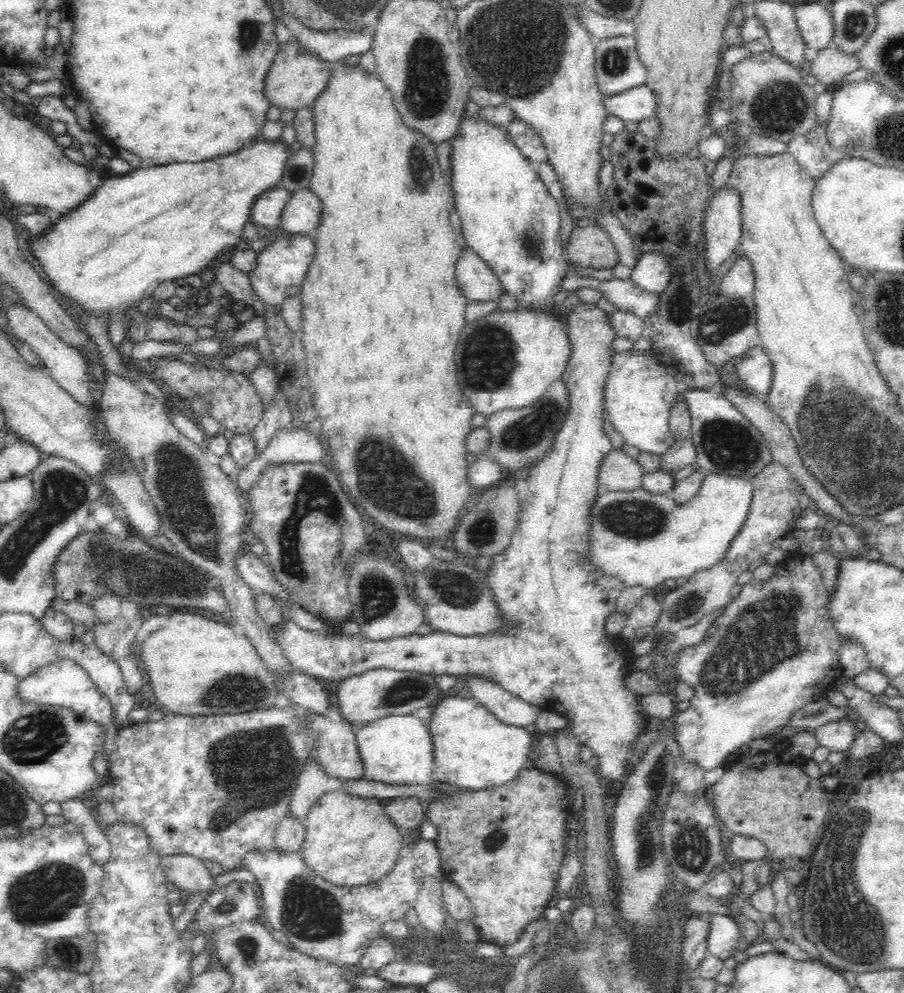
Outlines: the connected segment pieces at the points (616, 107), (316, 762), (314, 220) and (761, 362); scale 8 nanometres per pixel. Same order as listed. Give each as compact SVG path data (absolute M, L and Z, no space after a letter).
M644 83L616 96L602 98L602 102L608 113L624 119L624 122L639 123L656 117L660 108L660 95L648 83Z
M318 756L308 758L298 774L289 811L295 818L306 820L312 804L318 802L320 795L333 790L336 783L337 780L324 769Z
M310 187L292 192L282 212L283 232L314 234L322 220L322 201Z
M761 345L750 348L734 361L734 371L756 398L764 400L768 398L772 388L774 367Z

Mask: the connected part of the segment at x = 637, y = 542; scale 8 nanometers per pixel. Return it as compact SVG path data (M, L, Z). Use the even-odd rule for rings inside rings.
M707 474L698 494L678 503L672 512L664 511L664 495L667 494L653 493L644 488L633 491L603 490L592 506L592 565L616 575L622 579L624 586L640 584L647 589L656 587L668 578L680 582L698 572L710 570L729 554L732 542L742 530L753 499L753 488L750 482L735 476Z

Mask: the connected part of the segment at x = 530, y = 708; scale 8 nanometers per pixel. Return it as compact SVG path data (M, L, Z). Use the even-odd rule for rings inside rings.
M468 676L461 681L470 690L472 698L506 724L519 727L531 726L535 724L542 711L539 706L522 700L491 680Z

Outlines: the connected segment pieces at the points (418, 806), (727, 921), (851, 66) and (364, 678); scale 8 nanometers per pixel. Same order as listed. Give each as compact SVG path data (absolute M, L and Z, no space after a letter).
M414 795L392 798L385 810L389 818L407 834L417 831L427 816L426 806Z
M710 915L710 934L708 934L708 951L727 961L734 961L737 955L738 940L742 938L740 926L734 918L726 915Z
M830 44L824 50L817 52L815 58L810 60L805 72L814 74L818 81L830 86L842 82L848 74L860 68L857 53L850 53Z
M372 669L340 681L336 690L336 704L340 718L350 721L355 727L368 719L384 715L410 714L416 708L436 707L440 700L446 698L446 692L440 690L440 683L434 675L422 671Z

